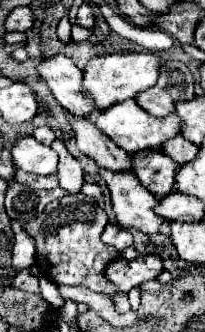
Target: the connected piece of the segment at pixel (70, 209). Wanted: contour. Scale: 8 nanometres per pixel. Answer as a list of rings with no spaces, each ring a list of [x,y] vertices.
[[[66,194],[60,200],[54,200],[46,206],[46,212],[42,212],[34,222],[26,222],[24,230],[36,240],[36,256],[38,266],[42,266],[44,274],[56,282],[66,286],[84,286],[94,292],[106,292],[116,302],[118,312],[128,312],[128,296],[114,290],[114,284],[110,284],[104,278],[104,268],[108,262],[116,260],[120,252],[116,248],[106,246],[100,240],[100,234],[104,226],[108,224],[106,212],[96,204],[94,198],[84,194]]]

